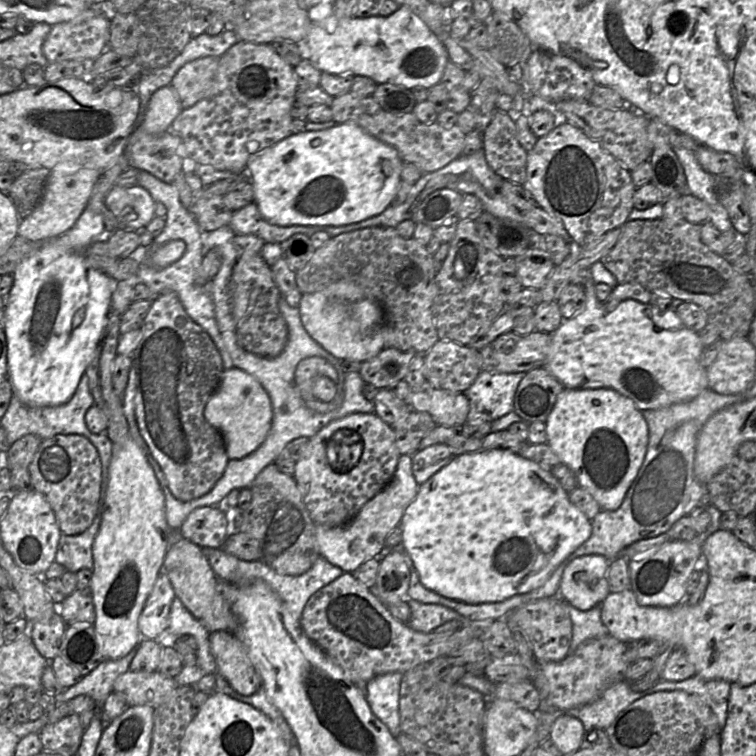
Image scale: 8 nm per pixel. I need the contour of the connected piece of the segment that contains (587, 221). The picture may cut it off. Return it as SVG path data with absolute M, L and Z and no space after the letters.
M558 121L527 153L524 189L541 209L562 221L572 241L584 246L629 221L636 187L631 172L598 141L570 122Z

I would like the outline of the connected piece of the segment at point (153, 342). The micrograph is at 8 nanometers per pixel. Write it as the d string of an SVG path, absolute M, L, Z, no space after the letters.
M166 291L153 298L150 309L143 317L143 321L140 326L140 340L136 349L131 354L131 357L132 367L135 368L137 374L137 392L134 399L135 418L139 433L146 445L146 452L159 464L165 475L169 490L178 500L190 501L199 498L213 488L215 483L223 475L229 461L221 433L218 429L212 426L204 416L205 406L213 393L216 391L221 375L224 371L220 353L207 332L188 316L181 305L177 294L173 291Z

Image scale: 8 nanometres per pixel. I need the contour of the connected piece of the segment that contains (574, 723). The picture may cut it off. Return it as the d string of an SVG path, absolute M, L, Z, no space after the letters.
M564 713L553 723L548 738L552 739L561 755L565 755L581 749L585 732L578 718Z

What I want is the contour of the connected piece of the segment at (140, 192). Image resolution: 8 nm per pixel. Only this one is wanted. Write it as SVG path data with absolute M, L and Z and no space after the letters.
M113 185L105 196L106 208L114 214L118 229L141 230L155 217L156 201L140 185Z

